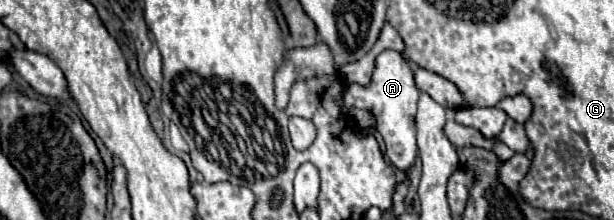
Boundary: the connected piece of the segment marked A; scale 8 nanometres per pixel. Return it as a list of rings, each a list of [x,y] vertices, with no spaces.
[[[383,50],[377,56],[373,78],[369,86],[357,86],[353,82],[345,84],[345,106],[351,108],[361,108],[369,110],[375,116],[375,126],[377,132],[381,134],[385,146],[387,146],[387,156],[389,162],[407,172],[415,160],[417,152],[417,140],[415,140],[415,112],[417,112],[417,100],[419,100],[419,90],[413,80],[413,72],[405,60],[403,54],[397,54],[397,50]]]

